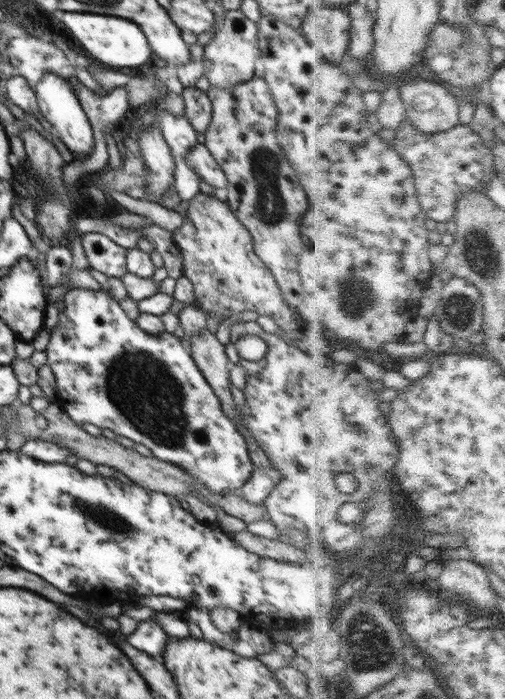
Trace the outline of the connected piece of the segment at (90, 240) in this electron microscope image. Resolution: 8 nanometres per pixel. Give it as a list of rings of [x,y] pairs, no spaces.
[[[90,232],[81,236],[82,248],[93,270],[113,278],[121,278],[127,272],[127,249],[118,246],[104,234]]]

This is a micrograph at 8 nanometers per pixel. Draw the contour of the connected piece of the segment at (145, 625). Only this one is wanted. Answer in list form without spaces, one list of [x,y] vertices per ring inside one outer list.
[[[152,618],[140,621],[136,629],[128,636],[128,642],[134,648],[154,657],[163,654],[168,639],[168,633],[164,632],[158,621]]]

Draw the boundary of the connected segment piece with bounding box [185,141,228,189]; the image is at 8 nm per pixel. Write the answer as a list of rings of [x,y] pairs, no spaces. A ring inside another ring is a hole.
[[[198,141],[197,145],[187,152],[185,161],[201,180],[210,186],[219,189],[227,186],[228,181],[224,171],[202,141]]]

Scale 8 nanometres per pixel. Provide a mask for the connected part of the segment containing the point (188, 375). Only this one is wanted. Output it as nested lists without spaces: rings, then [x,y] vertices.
[[[73,288],[65,294],[63,301],[64,310],[59,312],[60,318],[58,318],[58,324],[56,324],[51,335],[49,335],[45,348],[47,365],[50,366],[54,377],[56,377],[56,384],[58,386],[57,399],[60,400],[56,403],[60,404],[60,408],[66,411],[77,425],[82,426],[82,424],[88,422],[88,424],[94,424],[94,426],[98,426],[100,429],[108,428],[114,434],[130,438],[130,440],[138,444],[144,444],[146,448],[150,448],[153,457],[179,466],[198,482],[205,484],[208,490],[211,490],[214,494],[225,494],[225,492],[230,492],[231,490],[239,490],[251,477],[254,469],[245,438],[239,432],[233,420],[224,412],[220,399],[216,396],[213,388],[208,385],[206,378],[204,378],[202,372],[198,369],[198,365],[195,363],[190,351],[182,346],[180,339],[166,331],[157,335],[144,332],[124,313],[124,310],[118,305],[116,300],[110,297],[106,289],[94,291],[84,288]]]

